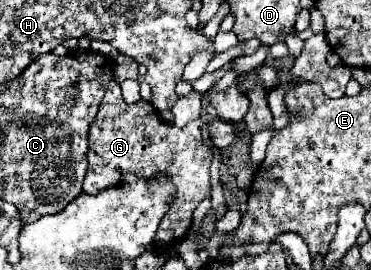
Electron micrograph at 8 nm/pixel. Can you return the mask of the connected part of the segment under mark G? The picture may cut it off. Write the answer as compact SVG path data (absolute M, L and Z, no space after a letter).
M113 80L99 104L99 112L89 128L89 168L83 182L85 194L97 194L109 186L117 186L125 172L133 172L137 176L145 176L145 180L153 180L157 174L163 174L175 186L175 196L169 202L169 212L165 212L163 222L159 224L155 244L149 248L159 252L177 250L179 242L191 230L193 210L199 202L211 194L209 184L209 156L211 152L201 142L201 120L187 124L185 128L177 128L157 114L157 110L139 100L137 104L125 104L119 84Z

